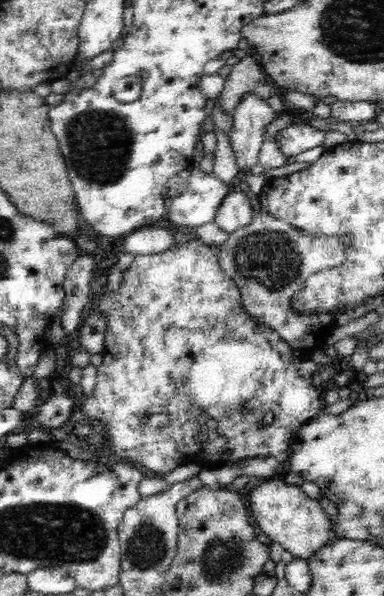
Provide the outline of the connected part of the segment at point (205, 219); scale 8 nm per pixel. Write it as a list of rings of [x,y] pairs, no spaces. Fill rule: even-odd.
[[[199,165],[189,170],[187,188],[168,200],[165,218],[178,227],[197,228],[214,220],[219,205],[233,186],[225,184],[213,174],[203,172]]]

